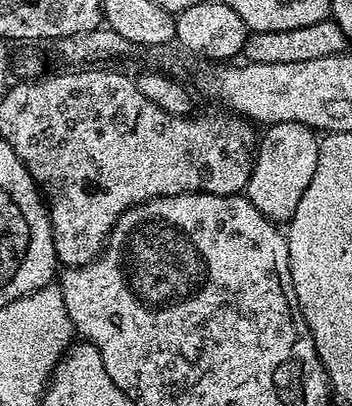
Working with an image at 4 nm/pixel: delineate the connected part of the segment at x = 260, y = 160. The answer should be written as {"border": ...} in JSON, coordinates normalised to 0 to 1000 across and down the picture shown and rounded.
{"border":[[[852,300],[770,303],[747,320],[699,463],[705,493],[733,525],[787,554],[815,552],[835,534],[835,515],[847,515],[847,495],[858,495],[858,475],[869,475],[892,436],[892,416],[903,416],[903,362],[895,320]]]}

